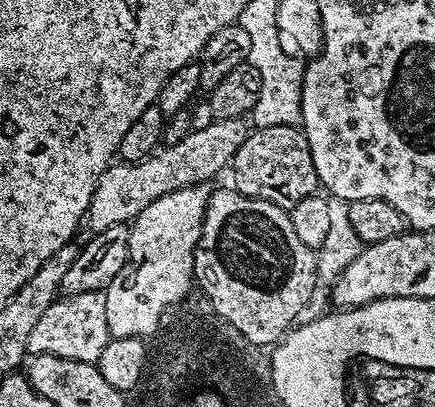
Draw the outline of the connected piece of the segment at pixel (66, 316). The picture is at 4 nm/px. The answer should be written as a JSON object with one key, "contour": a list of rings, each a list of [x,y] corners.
{"contour":[[[100,291],[79,293],[68,297],[58,298],[39,317],[39,322],[34,325],[29,334],[29,355],[54,355],[67,357],[71,361],[96,363],[103,345],[110,341],[105,317],[105,297]]]}

